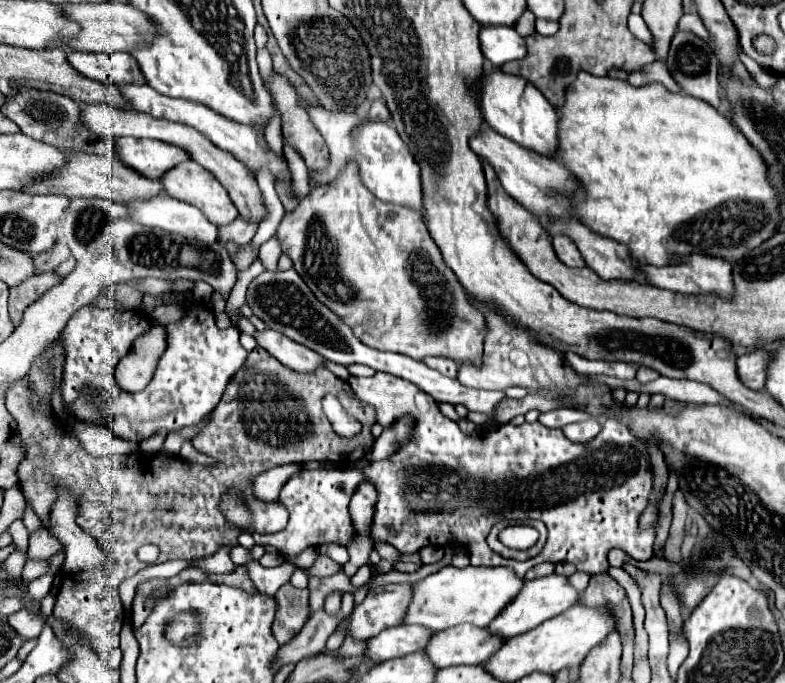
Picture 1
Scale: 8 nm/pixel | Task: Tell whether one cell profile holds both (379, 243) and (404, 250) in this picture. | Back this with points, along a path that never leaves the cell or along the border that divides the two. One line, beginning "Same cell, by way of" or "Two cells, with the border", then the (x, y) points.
Same cell, by way of (392, 247)

